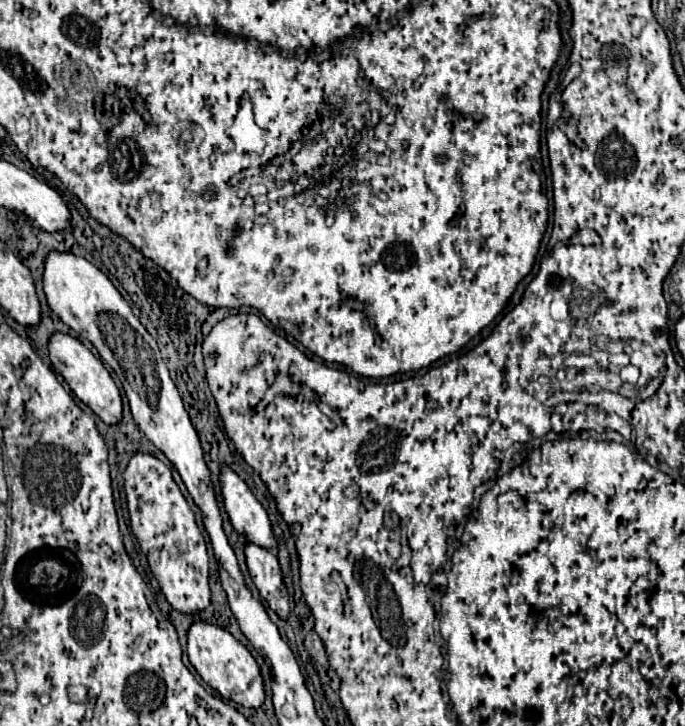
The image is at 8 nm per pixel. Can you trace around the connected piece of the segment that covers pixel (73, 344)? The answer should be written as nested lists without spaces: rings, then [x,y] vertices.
[[[57,331],[49,337],[47,351],[49,351],[49,359],[51,359],[53,367],[63,375],[63,379],[67,381],[67,385],[71,387],[71,391],[75,393],[77,399],[81,399],[105,423],[113,425],[113,423],[121,421],[121,415],[123,415],[121,393],[119,393],[115,381],[111,379],[109,371],[105,369],[105,365],[91,353],[91,349],[83,341]]]

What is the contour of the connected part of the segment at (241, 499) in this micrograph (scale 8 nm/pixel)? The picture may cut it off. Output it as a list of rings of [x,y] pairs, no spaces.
[[[221,465],[221,497],[223,507],[229,515],[229,521],[237,533],[243,533],[249,541],[259,543],[261,547],[275,547],[271,521],[263,505],[255,499],[247,483],[227,465]]]

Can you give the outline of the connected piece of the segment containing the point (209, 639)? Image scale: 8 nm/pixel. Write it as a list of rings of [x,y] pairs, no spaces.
[[[195,621],[187,631],[187,657],[205,683],[221,693],[223,699],[231,699],[243,707],[261,707],[265,701],[263,679],[253,655],[241,645],[229,631],[209,621]]]

